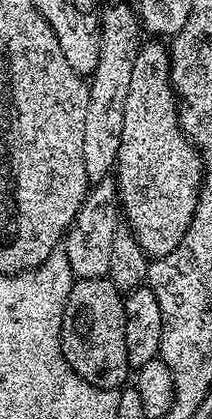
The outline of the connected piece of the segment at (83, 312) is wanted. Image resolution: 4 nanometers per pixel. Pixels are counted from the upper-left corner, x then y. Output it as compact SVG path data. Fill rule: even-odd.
M106 277L76 279L73 282L62 317L60 344L64 360L70 365L70 369L90 385L111 391L123 388L129 382L130 368L126 357L124 332L124 295Z

